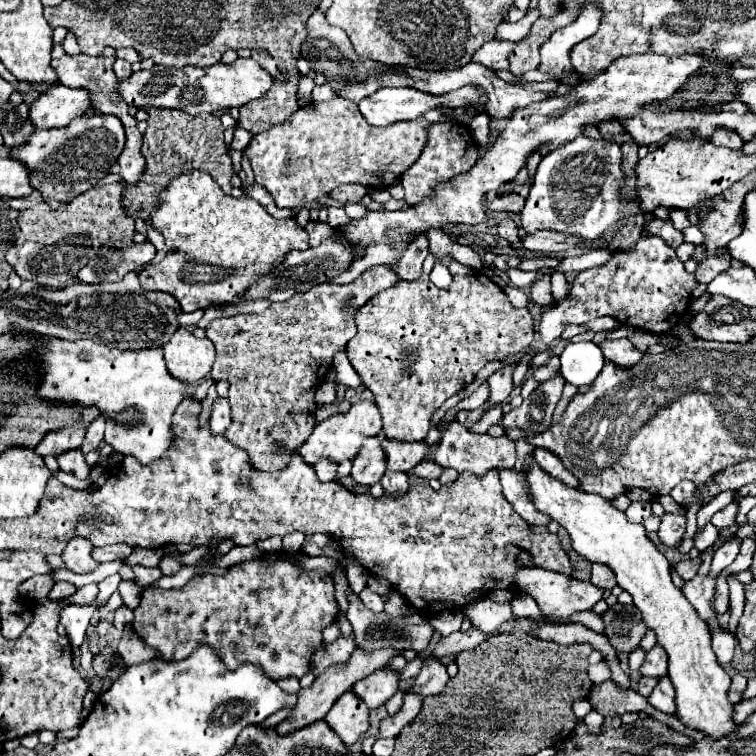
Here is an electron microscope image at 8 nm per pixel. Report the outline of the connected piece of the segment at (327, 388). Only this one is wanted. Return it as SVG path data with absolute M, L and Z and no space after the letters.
M330 382L320 384L320 388L316 390L316 404L324 406L324 404L330 404L334 400L336 400L336 388L334 388L334 384L330 384Z

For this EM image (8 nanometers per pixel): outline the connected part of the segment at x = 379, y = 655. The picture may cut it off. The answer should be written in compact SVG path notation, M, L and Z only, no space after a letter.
M356 648L356 650L352 652L352 656L350 656L348 662L330 666L330 668L324 670L320 676L316 676L316 680L314 680L314 684L312 684L310 688L304 688L304 690L298 692L298 704L296 704L294 712L292 712L284 722L280 722L280 724L276 726L278 734L280 734L280 736L286 736L286 734L292 734L292 732L308 726L308 724L314 724L314 722L318 722L318 720L324 720L324 716L326 716L328 710L332 708L332 704L334 704L346 690L350 690L360 678L372 674L372 672L378 670L378 668L384 668L384 666L386 666L394 656L398 656L398 654L402 654L402 652L396 650L396 648L380 648L380 650L372 650L372 652L366 652L364 648Z

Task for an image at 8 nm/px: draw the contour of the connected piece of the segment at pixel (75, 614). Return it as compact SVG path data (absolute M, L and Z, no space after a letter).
M96 608L94 610L62 610L60 612L60 622L66 626L66 634L74 648L80 648L80 640L84 640L86 628L88 628L94 612L96 612Z

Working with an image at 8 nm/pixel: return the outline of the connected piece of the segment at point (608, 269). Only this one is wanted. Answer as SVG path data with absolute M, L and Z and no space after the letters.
M642 234L634 248L612 252L612 258L604 266L578 272L570 282L566 300L560 300L558 306L542 316L538 332L542 340L550 344L560 336L564 324L584 324L592 318L608 314L620 324L654 334L668 334L688 312L692 290L696 286L698 280L686 272L672 246L668 246L658 236Z

